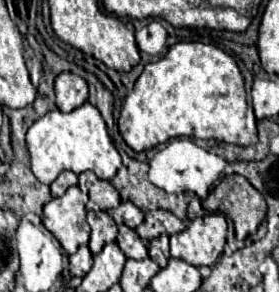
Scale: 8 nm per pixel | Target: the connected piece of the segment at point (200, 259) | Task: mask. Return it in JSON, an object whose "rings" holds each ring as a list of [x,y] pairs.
{"rings":[[[221,213],[193,219],[193,223],[171,237],[171,257],[183,259],[195,267],[213,267],[223,253],[227,221]]]}

